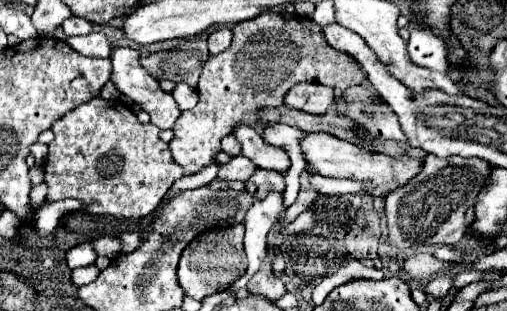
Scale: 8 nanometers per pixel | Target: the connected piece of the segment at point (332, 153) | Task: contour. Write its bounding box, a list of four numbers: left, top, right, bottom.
[300,131,422,197]

